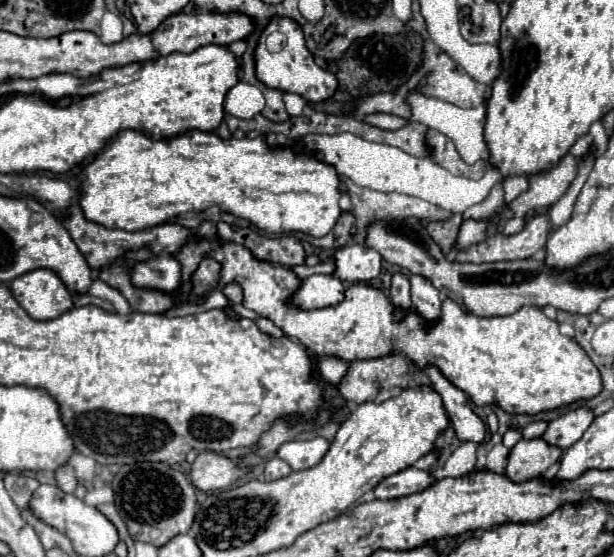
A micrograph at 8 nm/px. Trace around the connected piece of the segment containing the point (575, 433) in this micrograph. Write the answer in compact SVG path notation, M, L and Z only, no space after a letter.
M580 406L576 410L570 410L548 424L548 430L544 432L544 440L554 446L560 444L560 448L566 450L582 438L582 434L588 430L588 426L594 422L594 418L596 418L596 414L590 408Z

